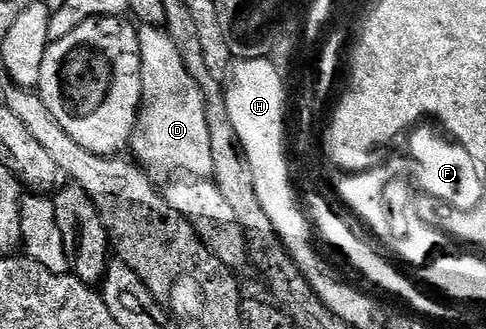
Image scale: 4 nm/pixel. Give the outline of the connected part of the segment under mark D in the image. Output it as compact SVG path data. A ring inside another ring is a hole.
M139 25L137 27L140 40L140 80L142 81L142 105L138 107L138 119L130 137L128 147L133 161L151 175L189 172L196 178L210 178L213 172L211 133L205 116L205 100L197 87L196 81L188 74L184 62L180 58L179 49L172 42L162 26Z

